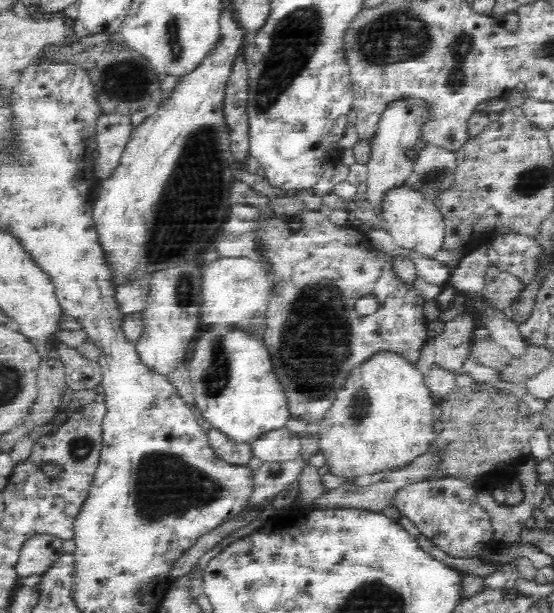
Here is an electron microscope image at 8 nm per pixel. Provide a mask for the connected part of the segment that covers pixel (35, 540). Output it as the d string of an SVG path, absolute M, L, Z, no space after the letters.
M33 535L21 547L16 572L19 577L41 576L64 554L62 539L55 535Z

